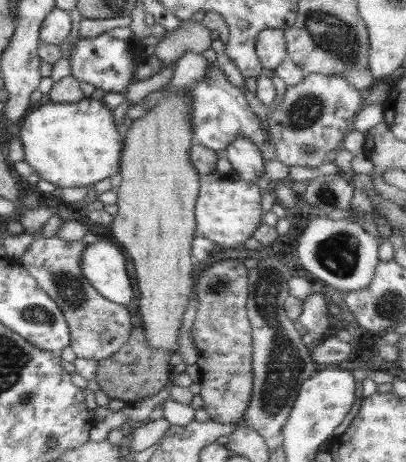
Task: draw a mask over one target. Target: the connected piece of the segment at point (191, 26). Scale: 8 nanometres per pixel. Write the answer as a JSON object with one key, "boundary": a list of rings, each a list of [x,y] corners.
{"boundary":[[[190,18],[179,23],[178,28],[167,31],[156,44],[154,55],[160,60],[161,67],[183,61],[186,52],[202,56],[210,48],[210,29]]]}

